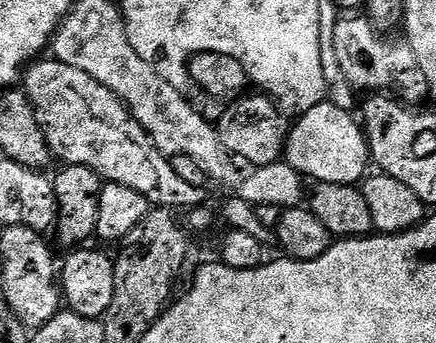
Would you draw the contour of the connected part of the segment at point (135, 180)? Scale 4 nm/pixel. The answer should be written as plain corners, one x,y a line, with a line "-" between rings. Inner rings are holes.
49,58
33,63
26,71
22,80
22,86
28,96
28,100
36,108
36,120
43,131
43,136
51,148
53,157
63,165
84,165
98,172
101,179
111,184
129,186
148,200
149,205
164,209
196,210
208,200
207,191
204,188
190,186
190,182
184,181
174,170
171,159
156,146
153,139
147,134
132,112
112,90
106,89
100,82
90,77
90,74
82,70
68,66
55,58

